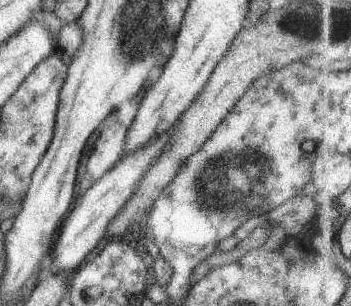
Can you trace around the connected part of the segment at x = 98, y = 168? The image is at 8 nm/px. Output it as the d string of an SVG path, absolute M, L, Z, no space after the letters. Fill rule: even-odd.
M114 111L113 122L99 133L99 136L95 140L93 150L85 164L85 173L91 178L93 183L99 180L119 160L119 156L123 152L123 144L125 144L125 134L126 128L117 121Z

